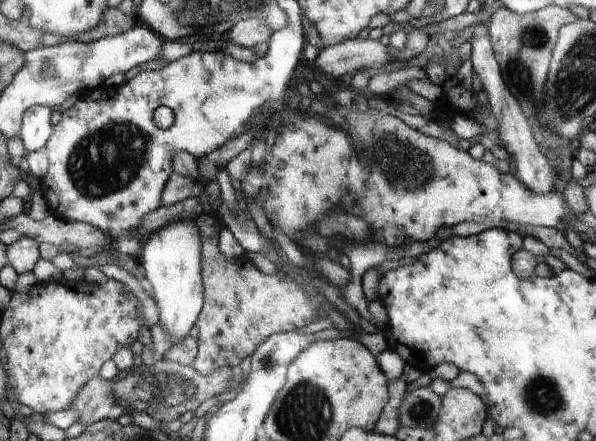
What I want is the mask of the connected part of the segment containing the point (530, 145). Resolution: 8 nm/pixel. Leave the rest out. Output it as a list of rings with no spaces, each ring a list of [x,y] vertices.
[[[477,24],[473,27],[473,35],[470,40],[472,45],[472,54],[470,60],[472,67],[480,77],[483,85],[483,96],[486,98],[488,107],[495,116],[496,123],[495,131],[498,133],[499,144],[505,148],[505,151],[513,157],[512,166],[513,173],[517,179],[524,183],[529,191],[537,192],[537,195],[547,195],[554,190],[556,171],[549,165],[547,157],[541,153],[539,144],[532,129],[527,121],[527,117],[523,115],[521,107],[517,101],[516,95],[510,92],[510,89],[505,85],[499,71],[499,64],[493,56],[493,49],[489,42],[487,24]]]

